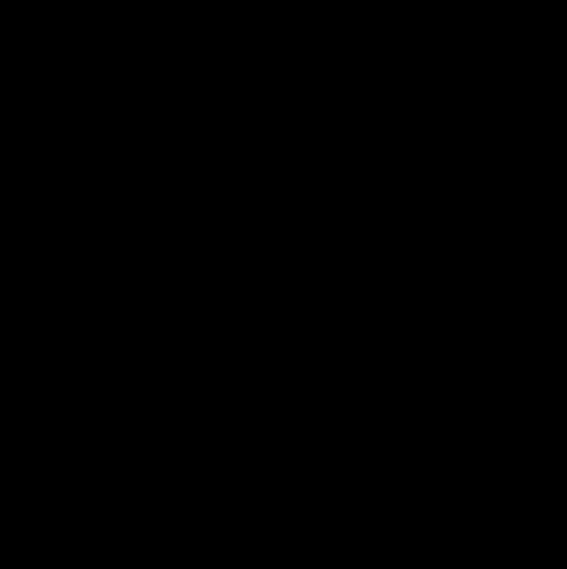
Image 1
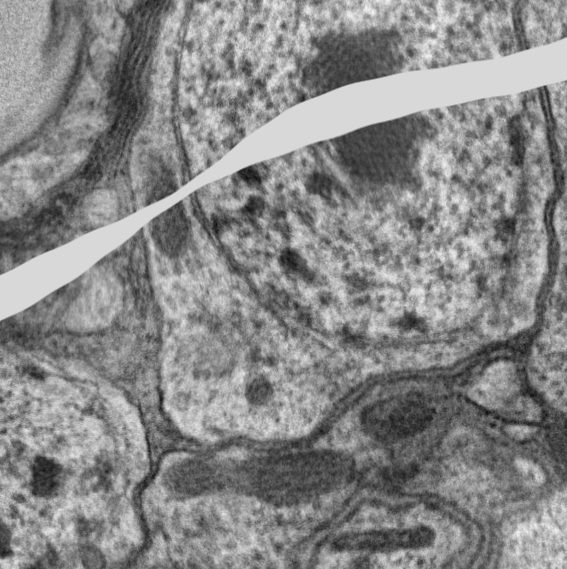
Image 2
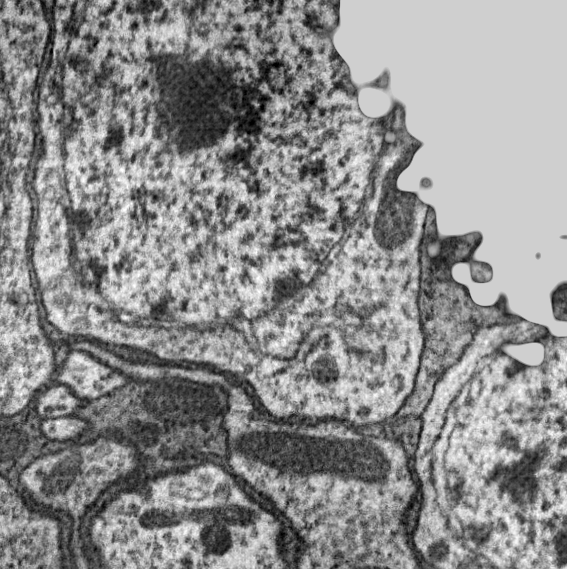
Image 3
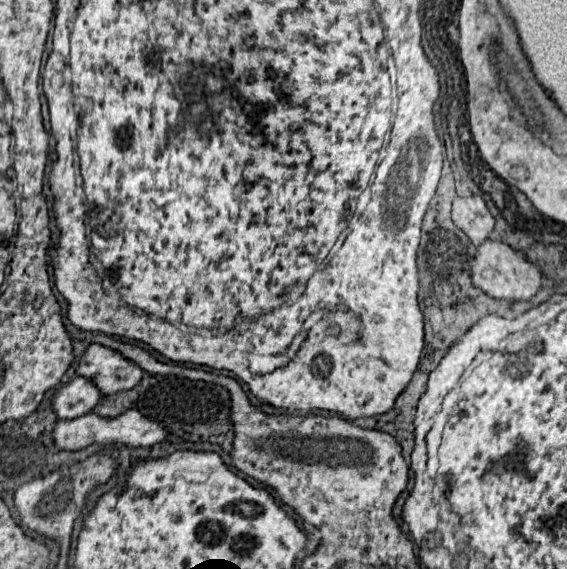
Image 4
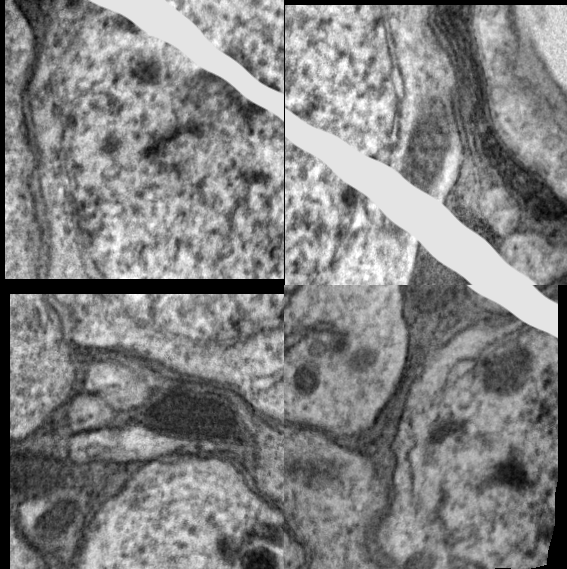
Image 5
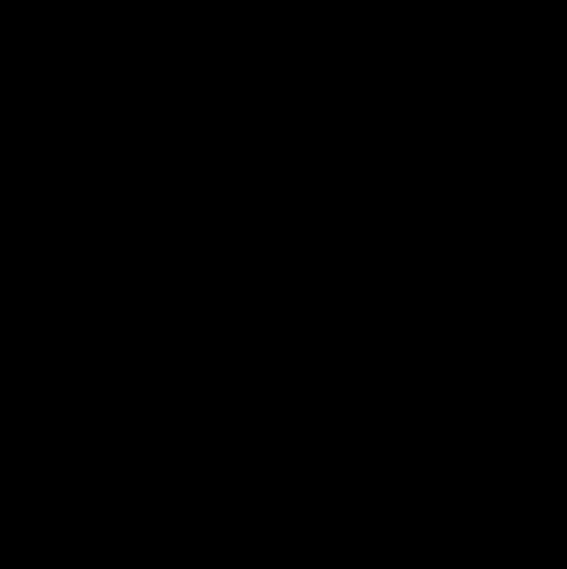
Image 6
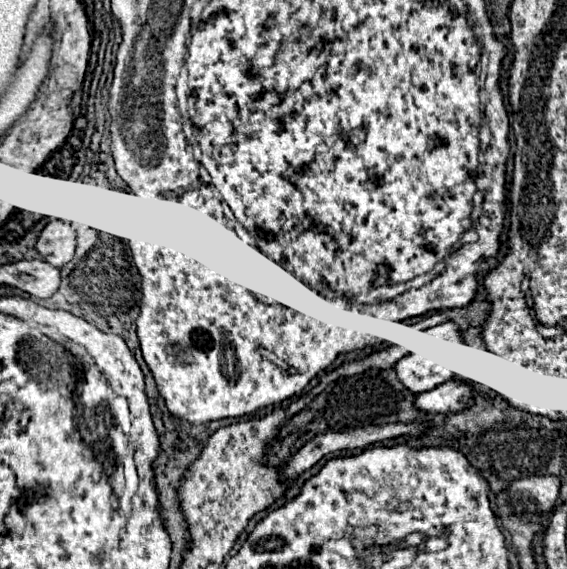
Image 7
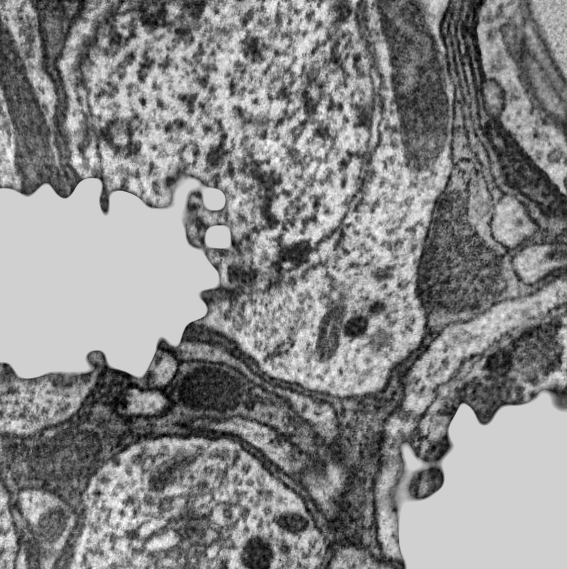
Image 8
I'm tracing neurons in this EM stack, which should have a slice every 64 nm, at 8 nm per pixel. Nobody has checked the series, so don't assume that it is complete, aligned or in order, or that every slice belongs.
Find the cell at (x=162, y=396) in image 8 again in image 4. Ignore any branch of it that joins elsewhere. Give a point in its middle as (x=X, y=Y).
(x=79, y=397)

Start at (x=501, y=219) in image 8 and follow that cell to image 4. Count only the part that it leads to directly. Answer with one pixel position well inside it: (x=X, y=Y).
(x=472, y=214)

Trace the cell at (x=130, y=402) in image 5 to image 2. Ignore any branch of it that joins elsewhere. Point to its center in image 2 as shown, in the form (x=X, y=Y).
(x=492, y=387)

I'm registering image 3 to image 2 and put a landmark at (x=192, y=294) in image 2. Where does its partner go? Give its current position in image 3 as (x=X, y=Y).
(x=377, y=286)

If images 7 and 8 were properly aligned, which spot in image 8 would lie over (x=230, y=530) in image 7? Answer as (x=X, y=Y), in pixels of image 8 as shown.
(x=319, y=508)

